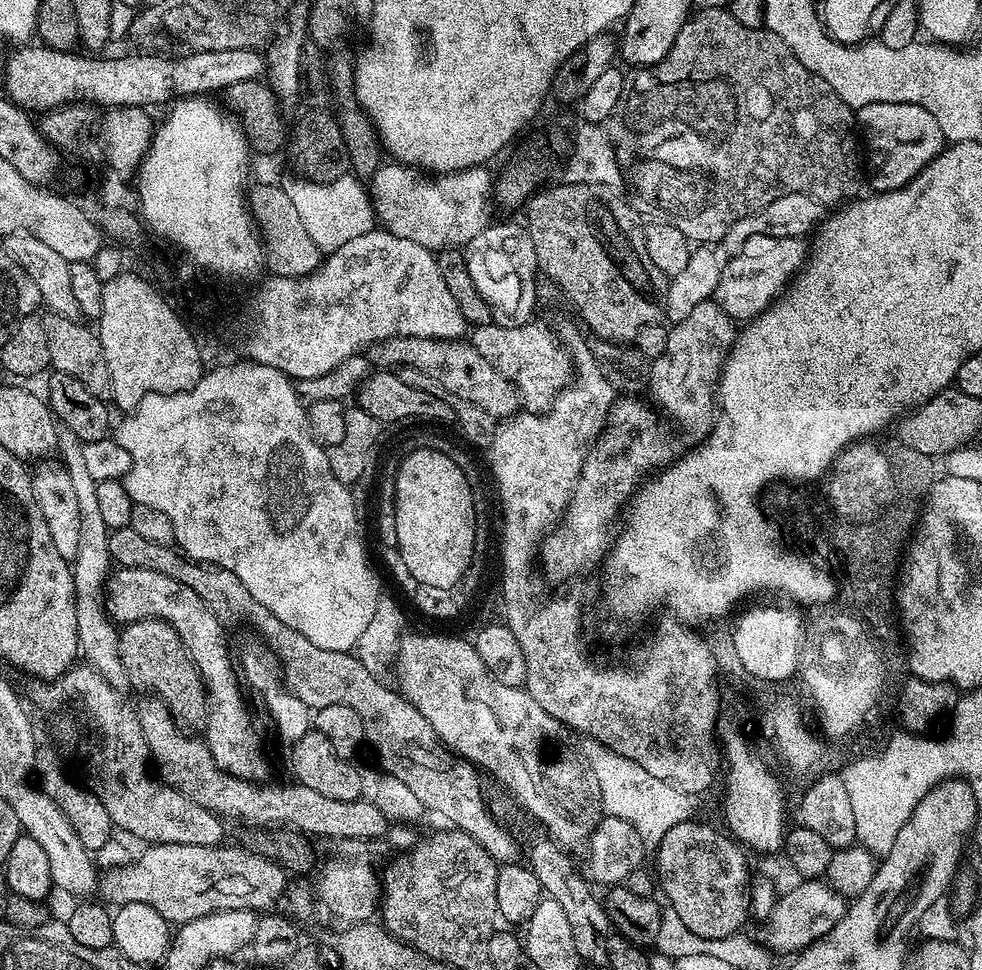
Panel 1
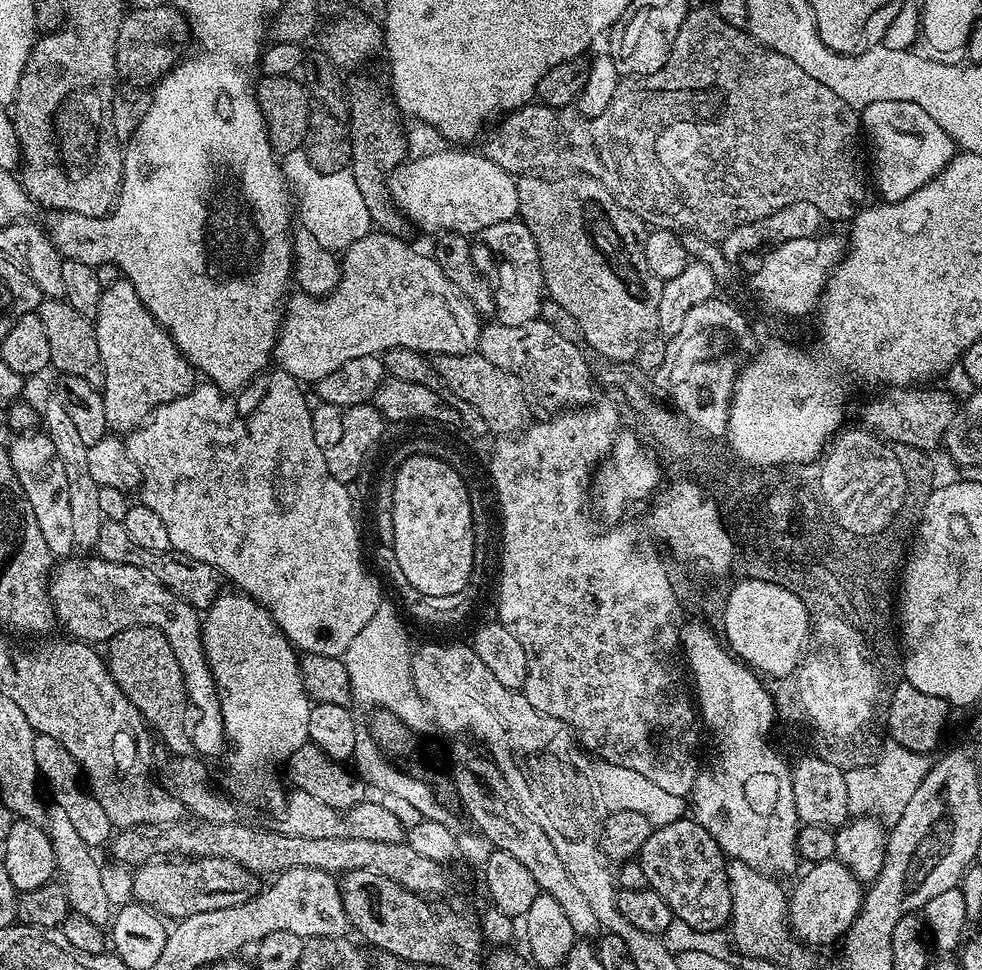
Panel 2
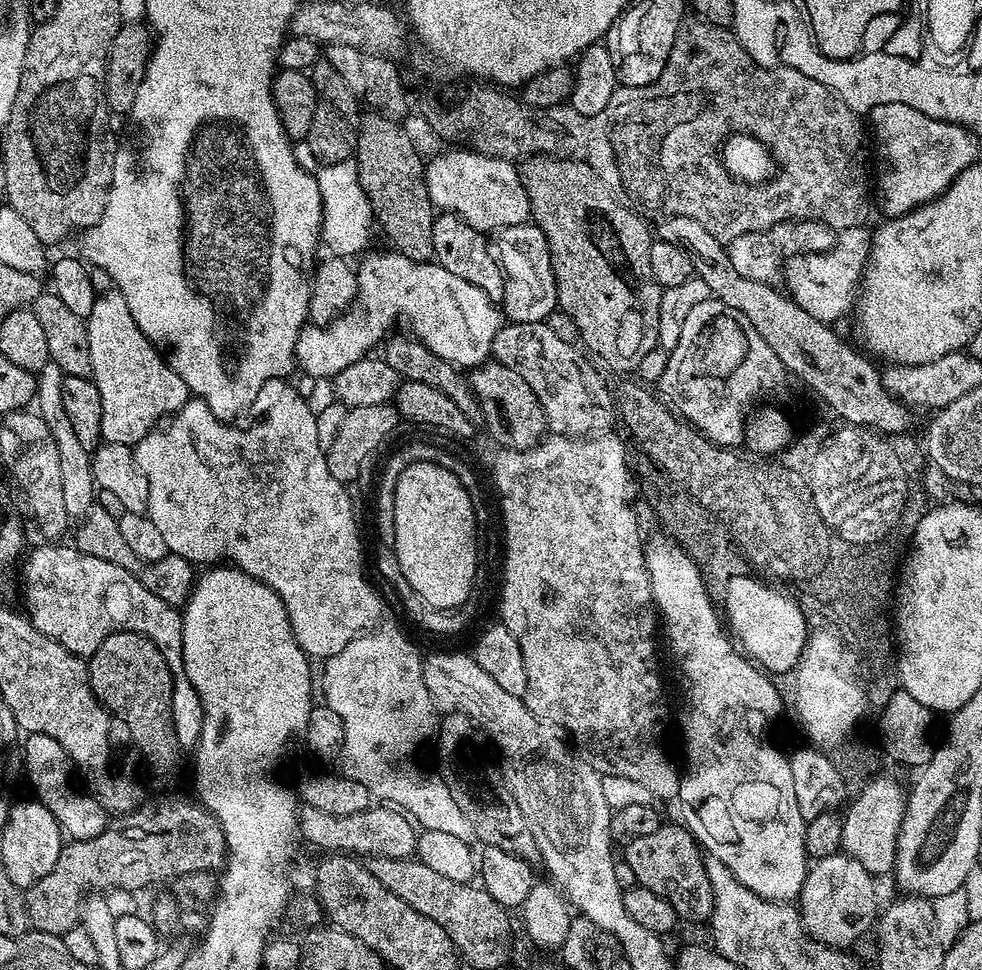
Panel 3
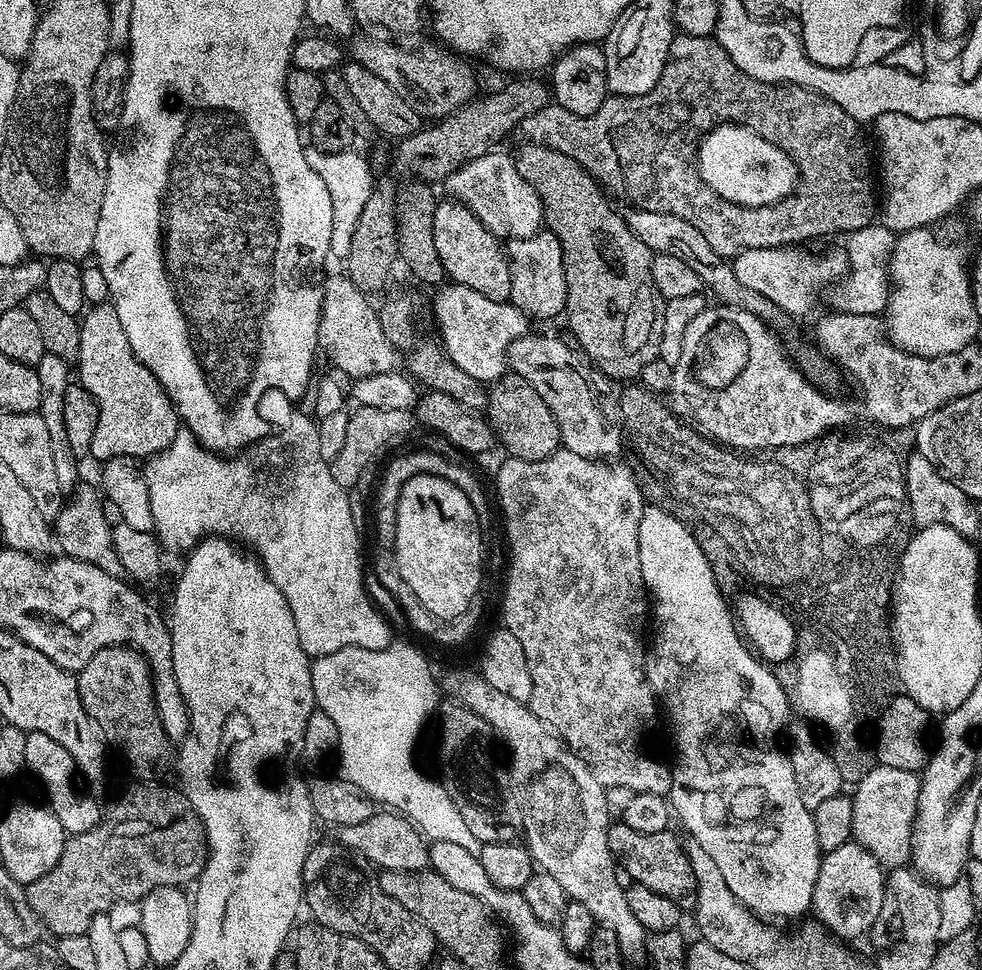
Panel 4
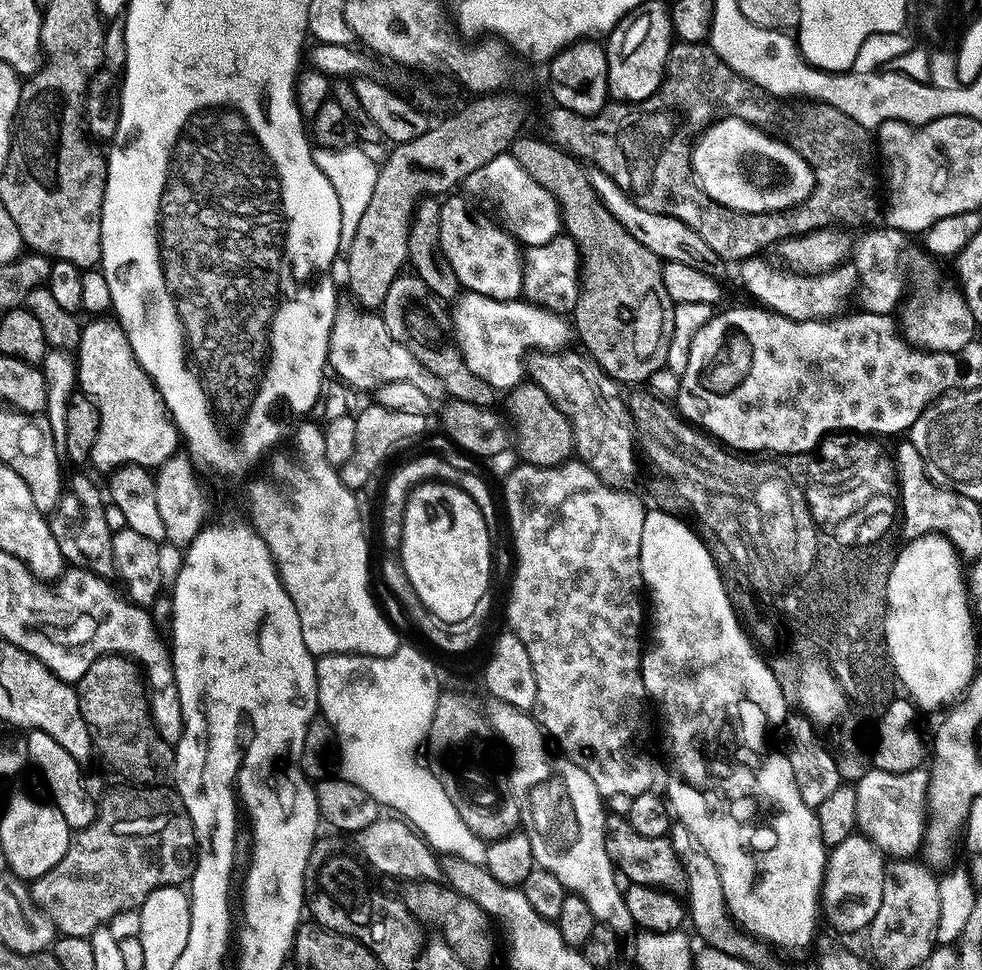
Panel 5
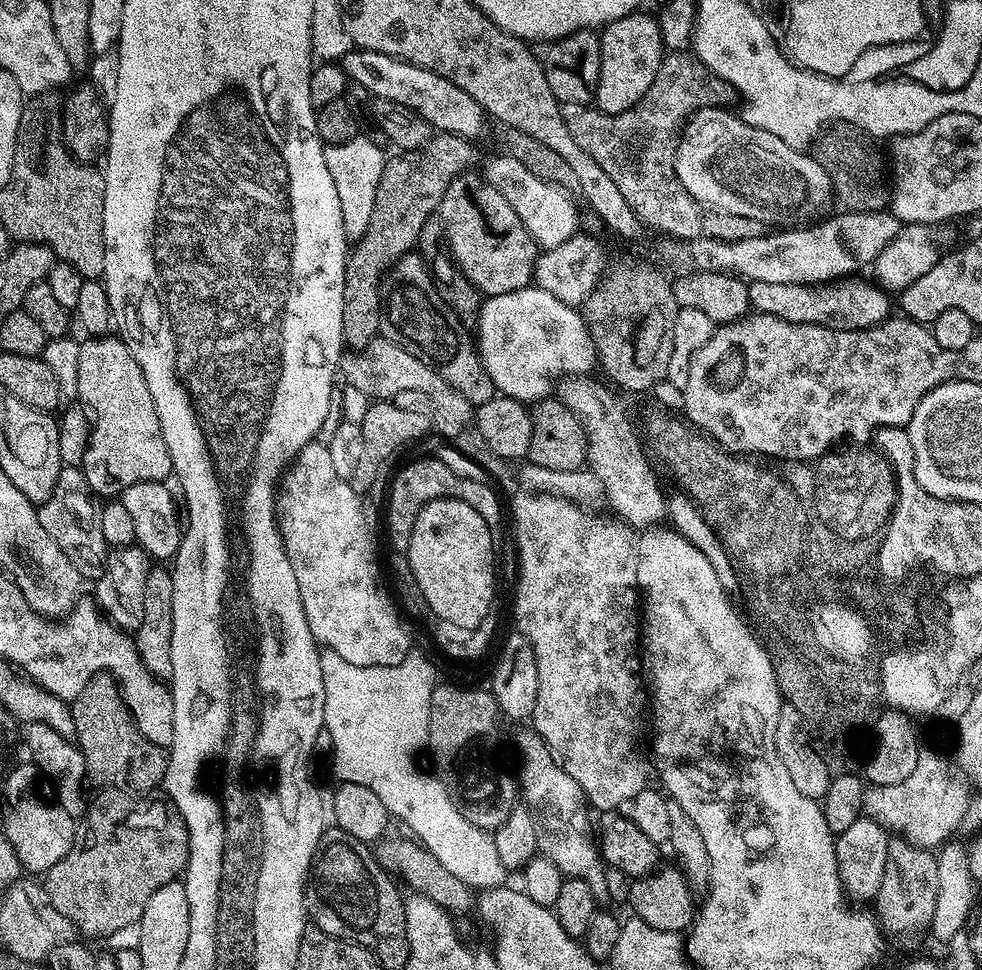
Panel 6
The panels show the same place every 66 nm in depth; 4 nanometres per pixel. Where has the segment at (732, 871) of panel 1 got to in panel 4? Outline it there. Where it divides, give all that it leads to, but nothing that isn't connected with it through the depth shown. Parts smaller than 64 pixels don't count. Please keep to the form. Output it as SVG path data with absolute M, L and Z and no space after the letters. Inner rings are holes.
M612 822L608 826L608 849L613 861L624 866L632 883L641 884L666 898L677 902L691 897L696 890L696 879L690 870L688 853L685 845L674 834L675 831L658 834L642 834L638 830L630 830L623 822Z

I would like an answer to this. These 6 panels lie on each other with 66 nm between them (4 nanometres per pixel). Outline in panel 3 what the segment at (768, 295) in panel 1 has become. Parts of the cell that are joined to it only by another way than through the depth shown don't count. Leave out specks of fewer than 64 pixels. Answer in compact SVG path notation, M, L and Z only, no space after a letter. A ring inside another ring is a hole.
M867 227L839 229L835 246L827 252L806 252L787 261L787 291L791 300L813 318L829 326L835 325L835 320L853 311L871 253L872 232Z

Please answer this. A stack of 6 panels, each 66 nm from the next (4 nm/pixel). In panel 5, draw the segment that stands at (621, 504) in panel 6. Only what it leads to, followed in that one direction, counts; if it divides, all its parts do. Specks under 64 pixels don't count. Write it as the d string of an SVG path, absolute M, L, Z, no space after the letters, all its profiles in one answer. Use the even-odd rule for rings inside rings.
M562 350L560 352L536 352L533 353L526 362L526 372L531 383L538 385L566 414L566 418L572 427L574 442L576 443L574 452L583 463L588 465L594 474L598 474L601 480L612 489L624 490L632 480L632 475L636 472L636 456L638 457L638 441L634 435L632 426L632 416L628 413L628 405L625 397L620 397L621 385L612 377L608 376L596 365L595 360L579 351Z

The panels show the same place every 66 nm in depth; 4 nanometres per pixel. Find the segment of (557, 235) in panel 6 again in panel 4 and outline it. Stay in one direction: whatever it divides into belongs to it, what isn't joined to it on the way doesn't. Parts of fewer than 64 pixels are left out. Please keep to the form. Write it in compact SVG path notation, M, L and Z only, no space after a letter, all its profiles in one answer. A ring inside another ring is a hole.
M490 151L450 174L446 181L447 195L466 205L478 222L482 222L495 236L517 240L536 236L546 224L542 198L538 190L518 174L515 159L500 151Z

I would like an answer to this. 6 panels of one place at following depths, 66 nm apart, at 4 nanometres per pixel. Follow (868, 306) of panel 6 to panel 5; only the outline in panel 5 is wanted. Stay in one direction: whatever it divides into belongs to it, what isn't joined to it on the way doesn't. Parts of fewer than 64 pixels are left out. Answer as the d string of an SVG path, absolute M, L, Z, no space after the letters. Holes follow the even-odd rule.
M749 258L739 261L740 280L744 288L753 296L759 307L768 309L769 312L777 312L791 320L832 320L839 317L845 311L844 308L852 300L852 295L857 295L858 280L847 267L833 268L831 272L824 272L820 276L802 276L799 273L789 272L780 268L771 268L770 265L760 260L762 258Z

